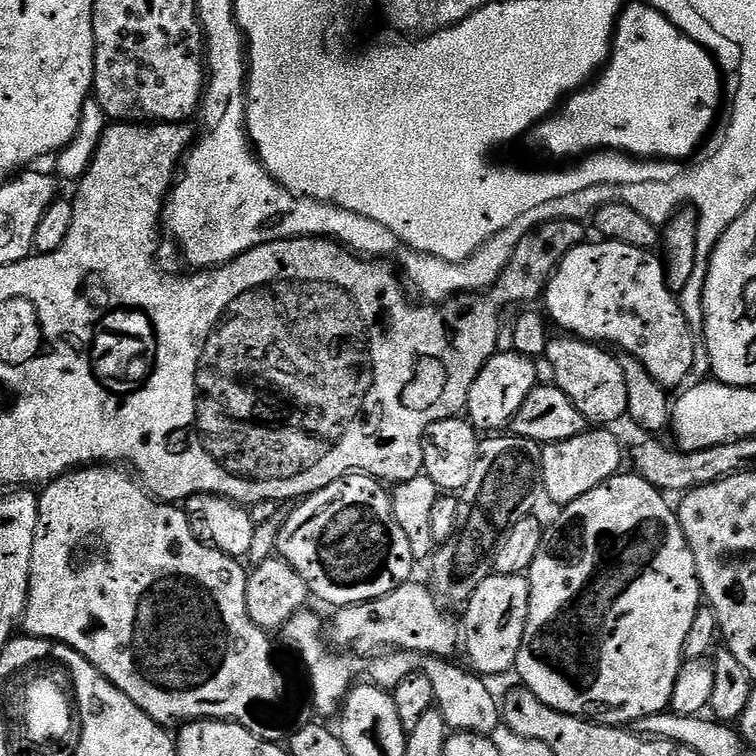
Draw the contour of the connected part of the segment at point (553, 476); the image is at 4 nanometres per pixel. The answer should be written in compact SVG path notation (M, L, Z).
M596 426L591 430L578 434L574 438L566 438L562 442L543 445L540 453L540 482L545 497L563 506L582 498L582 494L590 494L598 486L605 484L611 476L621 471L620 463L626 460L626 452L620 449L620 440L604 426Z

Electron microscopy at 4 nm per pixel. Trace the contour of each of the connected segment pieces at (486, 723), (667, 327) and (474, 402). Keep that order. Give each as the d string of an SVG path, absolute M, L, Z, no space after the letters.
M388 650L383 654L373 655L367 661L367 679L382 689L391 690L398 686L398 682L402 682L405 674L424 672L426 678L430 678L430 686L434 686L435 707L439 708L442 718L446 718L452 732L477 732L480 736L491 734L502 724L498 696L484 685L487 683L477 673L463 667L460 669L452 663L456 662L438 656L424 656L420 652Z
M603 238L594 240L593 244L575 244L560 259L544 287L543 315L551 323L553 320L561 333L573 338L608 336L610 343L633 356L663 388L679 389L683 380L693 375L693 345L680 301L668 288L665 263L646 248Z
M515 350L497 351L484 363L474 378L474 386L470 386L466 409L467 419L477 430L484 434L496 434L511 425L514 414L518 414L522 402L526 402L530 390L537 387L536 368L532 364L535 363L529 357L521 356Z

